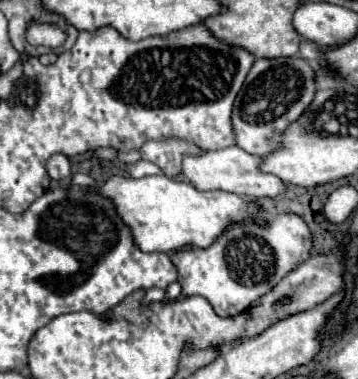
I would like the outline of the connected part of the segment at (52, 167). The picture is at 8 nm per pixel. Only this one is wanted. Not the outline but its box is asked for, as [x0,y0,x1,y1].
[47,155,69,179]

